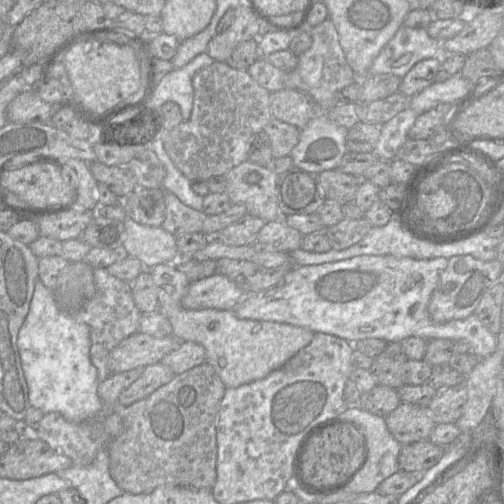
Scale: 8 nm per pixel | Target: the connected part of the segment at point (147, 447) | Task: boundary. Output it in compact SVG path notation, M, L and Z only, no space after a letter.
M206 362L193 367L192 369L183 372L179 375L175 375L174 378L167 384L161 386L150 394L147 398L135 402L129 406L123 406L119 404L118 398L120 394L127 389L134 381L136 381L143 373L145 367L138 367L126 372L121 372L117 374L111 374L108 378L99 382L98 385L98 395L105 404L109 411L116 412L123 420L124 431L121 435L112 438L108 444L108 454L109 454L109 471L112 479L115 483L126 493L130 494L149 494L153 492L156 488L164 486L174 486L183 487L191 489L212 489L217 478L216 473L216 461L217 461L217 422L218 414L220 409L220 404L227 389L222 382L219 375L216 373L214 368L207 364Z

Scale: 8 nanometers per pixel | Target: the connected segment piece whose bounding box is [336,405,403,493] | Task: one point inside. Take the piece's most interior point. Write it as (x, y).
(381, 456)

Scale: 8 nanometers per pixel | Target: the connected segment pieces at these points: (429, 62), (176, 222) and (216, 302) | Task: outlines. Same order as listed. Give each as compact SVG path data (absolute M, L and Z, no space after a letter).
M441 56L424 59L416 63L402 77L398 92L408 98L415 96L435 82L435 76L441 69Z
M165 191L165 219L161 228L175 237L201 233L207 217L202 211L184 205L173 193Z
M214 275L190 283L181 305L188 310L234 310L245 297L244 288L227 277Z

